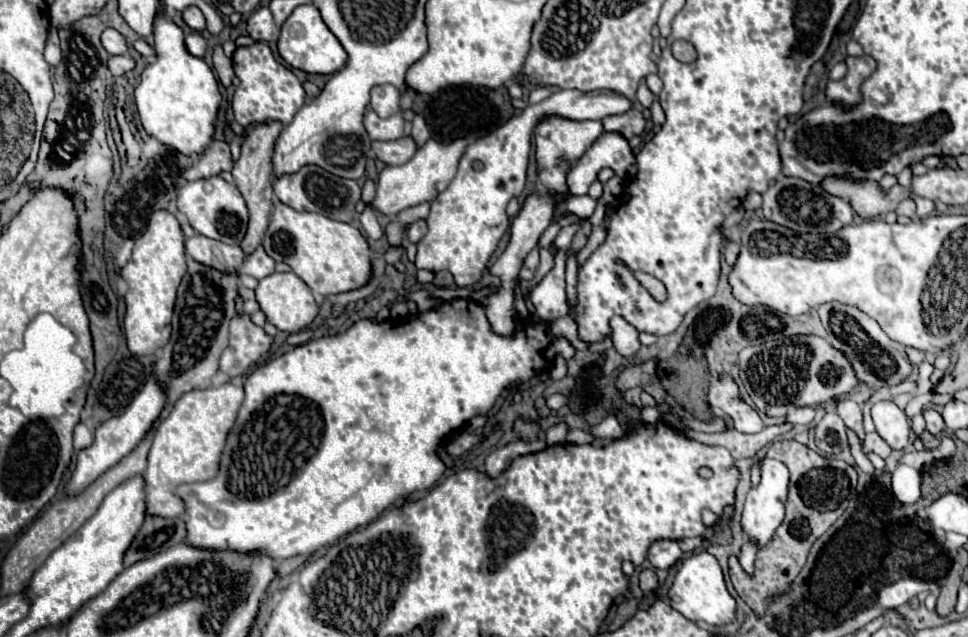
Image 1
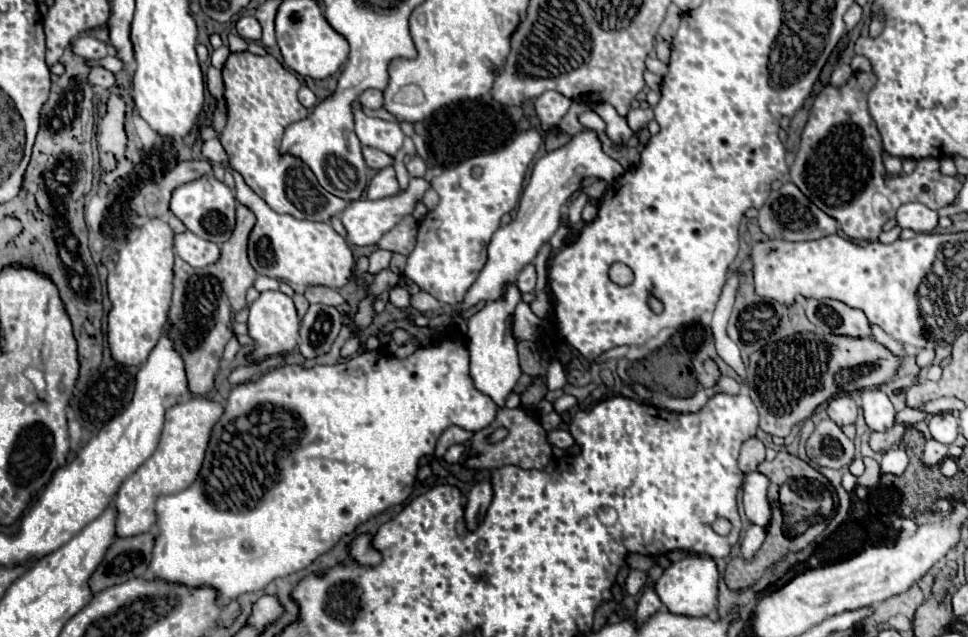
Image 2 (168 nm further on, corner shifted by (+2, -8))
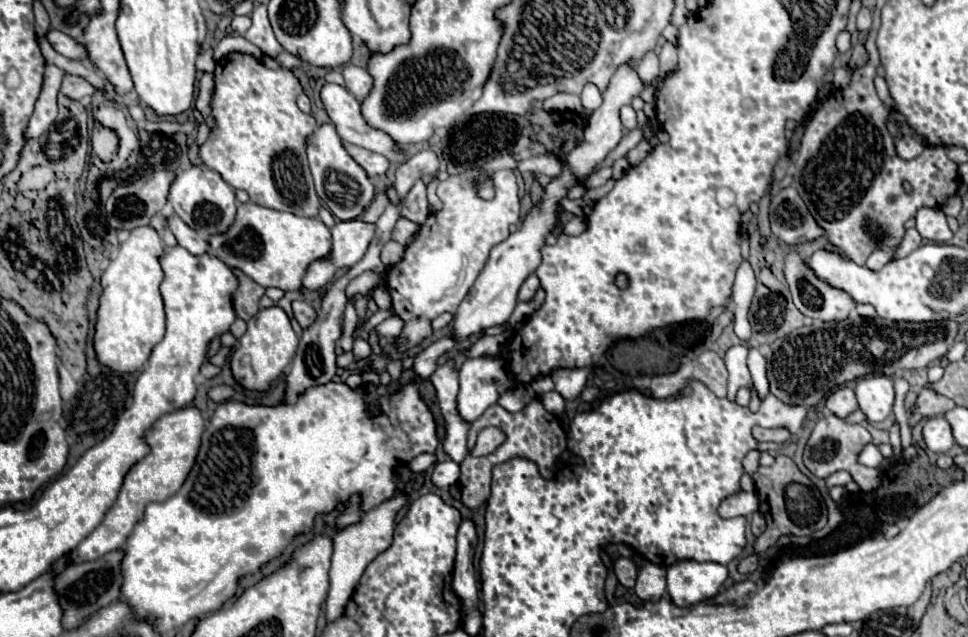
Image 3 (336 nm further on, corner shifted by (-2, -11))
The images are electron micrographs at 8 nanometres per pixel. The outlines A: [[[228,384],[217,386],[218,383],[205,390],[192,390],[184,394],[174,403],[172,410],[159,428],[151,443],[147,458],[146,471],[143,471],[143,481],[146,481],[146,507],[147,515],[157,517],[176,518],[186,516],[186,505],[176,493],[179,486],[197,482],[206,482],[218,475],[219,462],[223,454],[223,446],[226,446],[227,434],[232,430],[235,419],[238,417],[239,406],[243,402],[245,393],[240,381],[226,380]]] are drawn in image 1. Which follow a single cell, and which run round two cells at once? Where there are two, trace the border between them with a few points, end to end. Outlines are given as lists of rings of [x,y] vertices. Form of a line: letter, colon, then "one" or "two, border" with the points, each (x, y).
A: one

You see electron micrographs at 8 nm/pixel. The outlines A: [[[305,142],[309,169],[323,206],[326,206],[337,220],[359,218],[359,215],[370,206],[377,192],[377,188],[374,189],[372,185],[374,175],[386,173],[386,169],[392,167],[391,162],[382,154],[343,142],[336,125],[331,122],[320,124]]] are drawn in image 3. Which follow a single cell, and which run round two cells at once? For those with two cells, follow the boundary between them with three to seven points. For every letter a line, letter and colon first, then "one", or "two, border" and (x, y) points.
A: two, border (346, 143), (344, 145), (345, 149), (372, 180)

